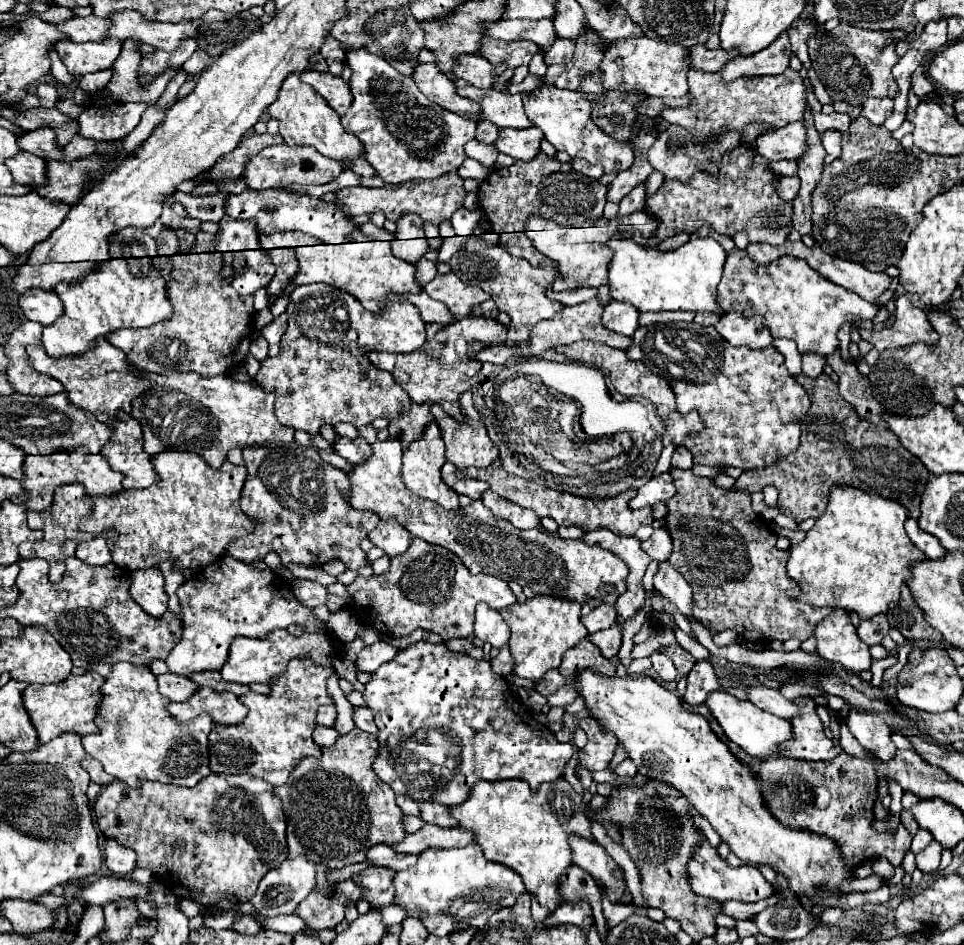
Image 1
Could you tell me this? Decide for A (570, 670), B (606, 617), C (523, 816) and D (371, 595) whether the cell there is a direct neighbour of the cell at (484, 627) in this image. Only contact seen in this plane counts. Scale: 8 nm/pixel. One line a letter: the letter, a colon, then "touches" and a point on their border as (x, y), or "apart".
A: apart
B: apart
C: apart
D: touches (474, 611)

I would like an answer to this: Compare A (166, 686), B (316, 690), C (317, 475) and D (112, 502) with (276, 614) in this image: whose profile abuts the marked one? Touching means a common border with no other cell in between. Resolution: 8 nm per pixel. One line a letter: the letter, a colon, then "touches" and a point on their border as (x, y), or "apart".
A: touches (178, 675)
B: apart
C: touches (235, 558)
D: touches (210, 563)

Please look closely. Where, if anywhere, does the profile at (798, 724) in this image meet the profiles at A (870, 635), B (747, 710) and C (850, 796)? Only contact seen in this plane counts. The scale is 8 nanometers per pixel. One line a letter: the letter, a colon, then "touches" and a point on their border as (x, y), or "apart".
A: apart
B: touches (786, 740)
C: touches (811, 760)

